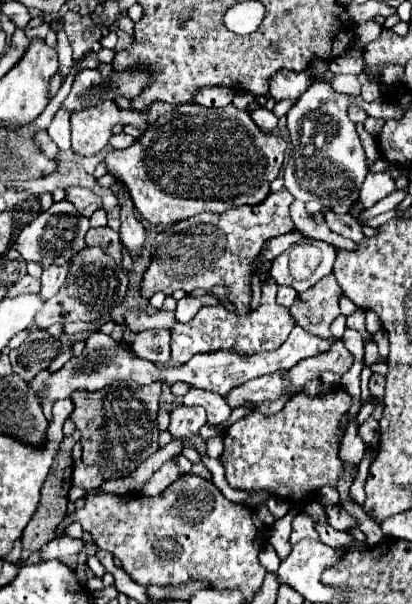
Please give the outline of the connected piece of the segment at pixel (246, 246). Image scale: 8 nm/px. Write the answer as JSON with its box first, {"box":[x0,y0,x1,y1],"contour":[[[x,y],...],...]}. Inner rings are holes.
{"box":[142,190,294,312],"contour":[[[280,190],[254,206],[236,206],[224,214],[202,212],[172,224],[174,228],[156,236],[152,264],[142,278],[142,296],[150,298],[156,292],[172,294],[172,290],[192,292],[222,284],[230,288],[230,302],[238,308],[238,312],[248,312],[252,260],[258,256],[264,240],[286,234],[294,228],[288,212],[292,202],[292,194],[288,190]]]}

